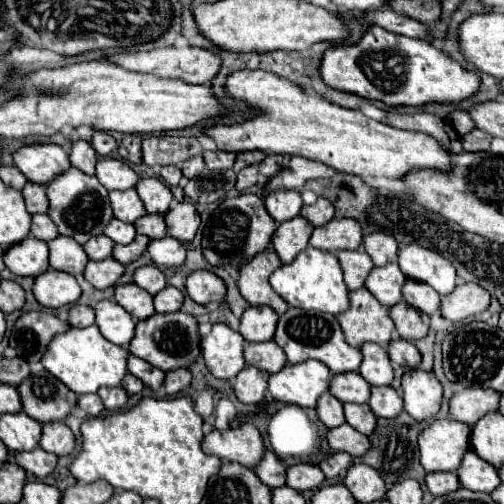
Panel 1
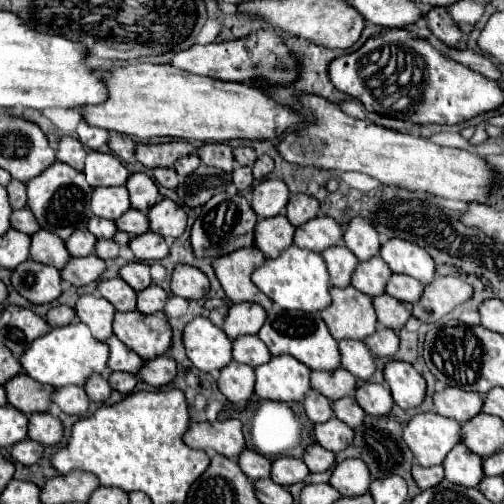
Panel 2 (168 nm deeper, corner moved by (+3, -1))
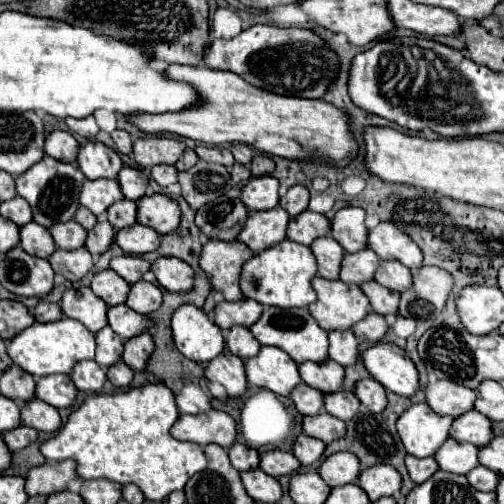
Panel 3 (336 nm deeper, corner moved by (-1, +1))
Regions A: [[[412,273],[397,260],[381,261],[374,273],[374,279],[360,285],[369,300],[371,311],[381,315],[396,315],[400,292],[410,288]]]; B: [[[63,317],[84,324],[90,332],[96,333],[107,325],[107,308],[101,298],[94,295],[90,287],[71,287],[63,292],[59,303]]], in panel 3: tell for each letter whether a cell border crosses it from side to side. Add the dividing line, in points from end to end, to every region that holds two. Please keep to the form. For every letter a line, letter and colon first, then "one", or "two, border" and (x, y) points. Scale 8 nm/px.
A: two, border (373, 279), (386, 287), (399, 293)
B: one

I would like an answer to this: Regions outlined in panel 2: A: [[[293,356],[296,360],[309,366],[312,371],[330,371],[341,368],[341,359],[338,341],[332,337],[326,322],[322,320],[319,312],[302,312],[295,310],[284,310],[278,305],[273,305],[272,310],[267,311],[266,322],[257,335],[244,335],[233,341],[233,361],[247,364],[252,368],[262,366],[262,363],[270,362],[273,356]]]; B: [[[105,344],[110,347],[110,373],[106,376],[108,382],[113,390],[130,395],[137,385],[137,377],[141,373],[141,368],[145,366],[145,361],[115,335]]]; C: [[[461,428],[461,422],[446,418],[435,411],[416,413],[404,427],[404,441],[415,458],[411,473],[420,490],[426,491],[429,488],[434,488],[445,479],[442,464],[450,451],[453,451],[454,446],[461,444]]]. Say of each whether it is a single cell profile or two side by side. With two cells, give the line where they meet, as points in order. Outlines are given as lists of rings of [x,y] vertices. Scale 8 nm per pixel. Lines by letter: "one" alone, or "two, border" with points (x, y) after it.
A: two, border (257, 334), (257, 337), (272, 356)
B: two, border (110, 372), (112, 370), (126, 371), (136, 377)
C: two, border (415, 463), (423, 467), (441, 465)

